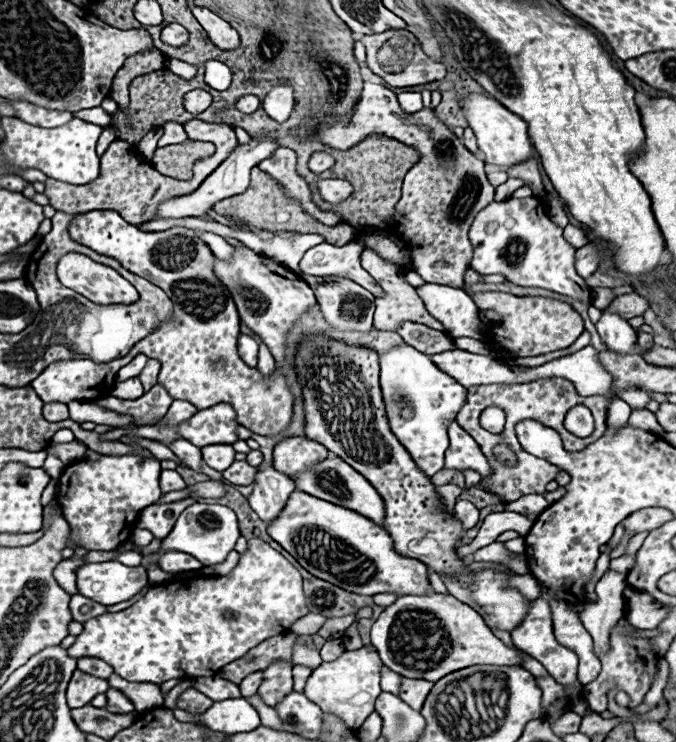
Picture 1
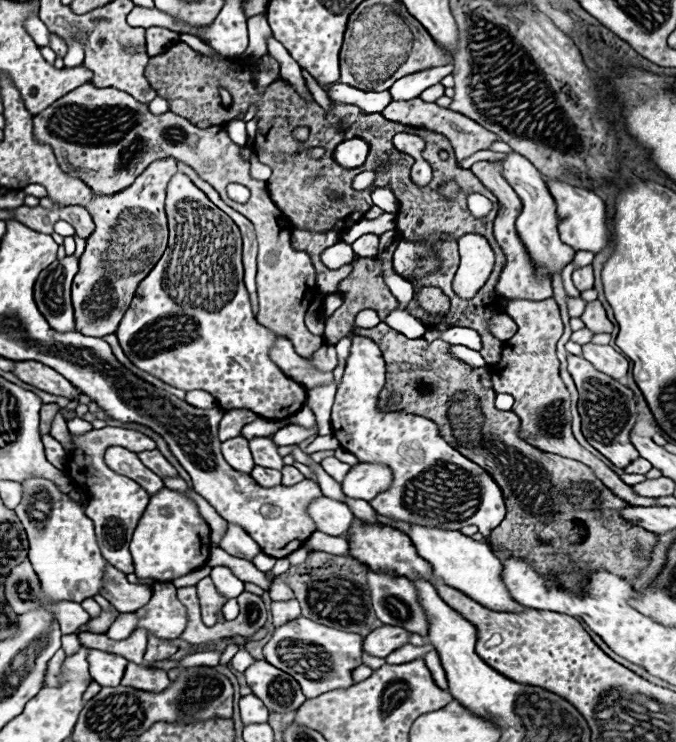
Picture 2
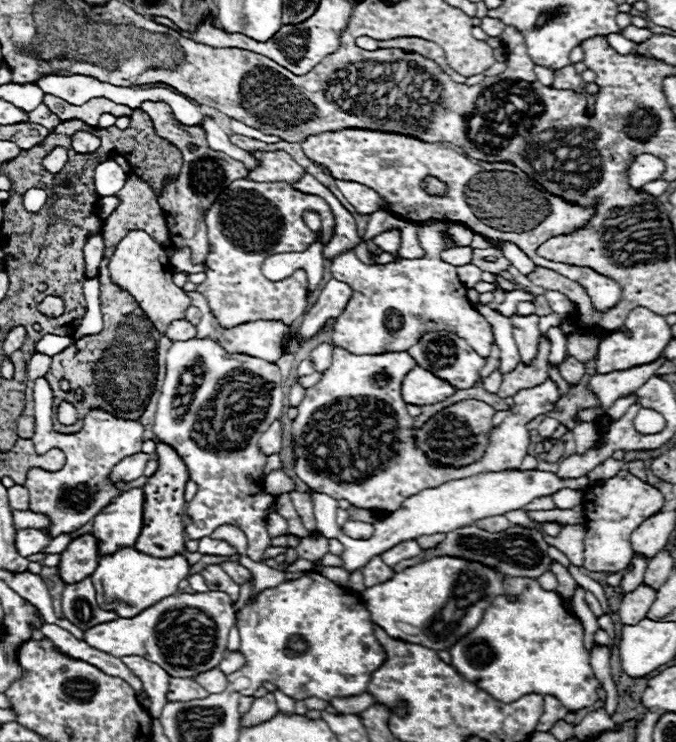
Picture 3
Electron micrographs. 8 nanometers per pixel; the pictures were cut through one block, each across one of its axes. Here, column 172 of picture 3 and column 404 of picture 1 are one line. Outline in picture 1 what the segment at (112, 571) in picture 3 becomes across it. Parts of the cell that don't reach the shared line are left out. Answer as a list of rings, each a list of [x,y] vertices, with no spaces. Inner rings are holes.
[[[294,490],[290,494],[280,516],[268,524],[268,534],[312,576],[324,578],[344,590],[366,596],[382,592],[398,592],[398,596],[428,594],[430,582],[426,564],[400,556],[394,550],[390,534],[382,526],[358,512],[324,502],[306,492]]]

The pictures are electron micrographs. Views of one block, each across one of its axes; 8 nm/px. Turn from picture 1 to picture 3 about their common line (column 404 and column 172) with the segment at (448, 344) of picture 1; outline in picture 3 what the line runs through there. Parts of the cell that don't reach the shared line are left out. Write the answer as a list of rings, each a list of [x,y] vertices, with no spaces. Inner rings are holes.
[[[176,320],[168,326],[168,330],[164,332],[172,342],[182,342],[182,340],[188,340],[188,338],[194,338],[196,336],[196,328],[188,322],[188,320]]]

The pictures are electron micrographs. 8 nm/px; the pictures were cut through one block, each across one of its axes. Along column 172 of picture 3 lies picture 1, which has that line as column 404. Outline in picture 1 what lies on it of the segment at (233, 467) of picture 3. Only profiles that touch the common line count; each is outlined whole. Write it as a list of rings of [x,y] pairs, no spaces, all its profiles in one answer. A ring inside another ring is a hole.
[[[408,344],[392,346],[380,356],[380,386],[390,430],[408,450],[416,466],[428,478],[434,476],[444,468],[444,452],[448,448],[446,428],[464,404],[466,388],[444,374],[426,354]]]

